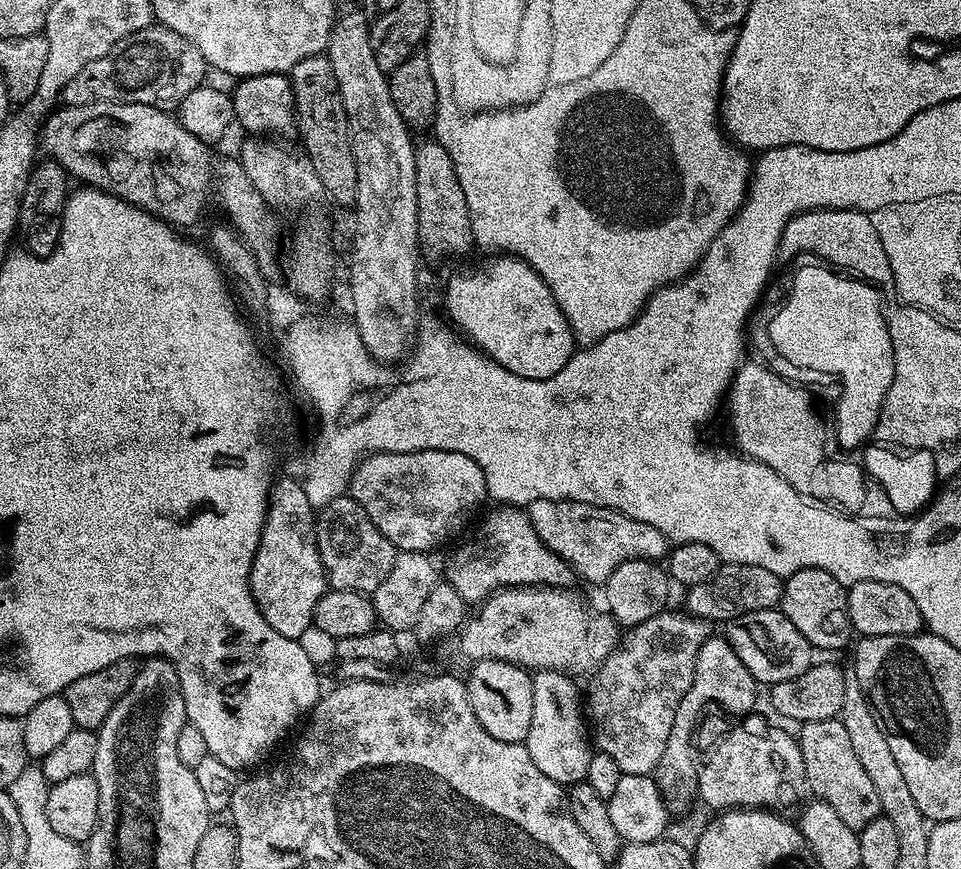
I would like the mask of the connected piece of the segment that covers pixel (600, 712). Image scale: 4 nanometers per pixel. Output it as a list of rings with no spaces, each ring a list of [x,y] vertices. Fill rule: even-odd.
[[[662,611],[636,628],[629,629],[617,648],[591,675],[592,682],[586,690],[586,712],[595,747],[597,751],[609,754],[618,763],[622,774],[651,775],[655,771],[662,752],[666,750],[674,714],[694,680],[698,651],[712,632],[707,621],[683,611],[672,611]]]

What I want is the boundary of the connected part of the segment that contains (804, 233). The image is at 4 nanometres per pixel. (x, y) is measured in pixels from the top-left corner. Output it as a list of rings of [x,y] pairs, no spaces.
[[[845,207],[835,210],[817,210],[800,212],[782,230],[779,259],[784,261],[799,249],[809,249],[816,255],[817,261],[831,266],[844,274],[851,274],[873,286],[885,286],[892,283],[890,262],[886,258],[886,250],[882,250],[882,242],[878,238],[878,230],[874,230],[874,222],[870,222],[868,213],[849,210]]]

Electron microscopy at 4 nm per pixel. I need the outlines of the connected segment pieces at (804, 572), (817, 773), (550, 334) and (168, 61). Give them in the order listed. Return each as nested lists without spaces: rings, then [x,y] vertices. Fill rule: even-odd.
[[[803,568],[794,572],[792,576],[784,580],[784,593],[778,605],[779,611],[783,612],[798,634],[806,638],[813,649],[824,652],[836,652],[848,644],[848,639],[854,636],[850,614],[848,613],[848,588],[826,574],[821,568]]]
[[[837,718],[822,722],[806,722],[799,725],[798,731],[807,791],[812,791],[811,795],[815,799],[826,802],[826,806],[830,806],[838,814],[838,818],[846,822],[846,826],[859,830],[874,822],[874,818],[881,815],[878,790],[874,790],[870,774],[866,774],[862,762],[858,762],[846,726],[842,726],[842,722]]]
[[[496,254],[488,258],[481,268],[450,277],[444,288],[444,308],[448,311],[447,319],[475,347],[486,353],[498,366],[527,380],[545,380],[558,374],[558,370],[562,370],[562,366],[566,366],[572,357],[572,331],[558,302],[554,302],[554,294],[550,294],[550,286],[546,286],[541,276],[524,260],[517,260],[514,256]]]
[[[163,26],[143,28],[118,42],[110,54],[94,58],[64,88],[63,103],[70,107],[87,103],[145,103],[146,106],[171,109],[192,88],[205,83],[206,65],[202,54],[182,34]]]

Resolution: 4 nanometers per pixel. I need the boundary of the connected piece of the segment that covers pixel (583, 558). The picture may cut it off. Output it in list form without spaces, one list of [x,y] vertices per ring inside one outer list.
[[[533,500],[526,508],[530,522],[542,538],[544,545],[558,558],[562,558],[571,566],[573,573],[596,586],[602,586],[622,566],[622,562],[631,560],[654,560],[663,561],[670,551],[670,541],[664,537],[662,530],[654,530],[646,522],[638,522],[634,518],[616,511],[615,508],[599,508],[590,506],[581,500]]]

